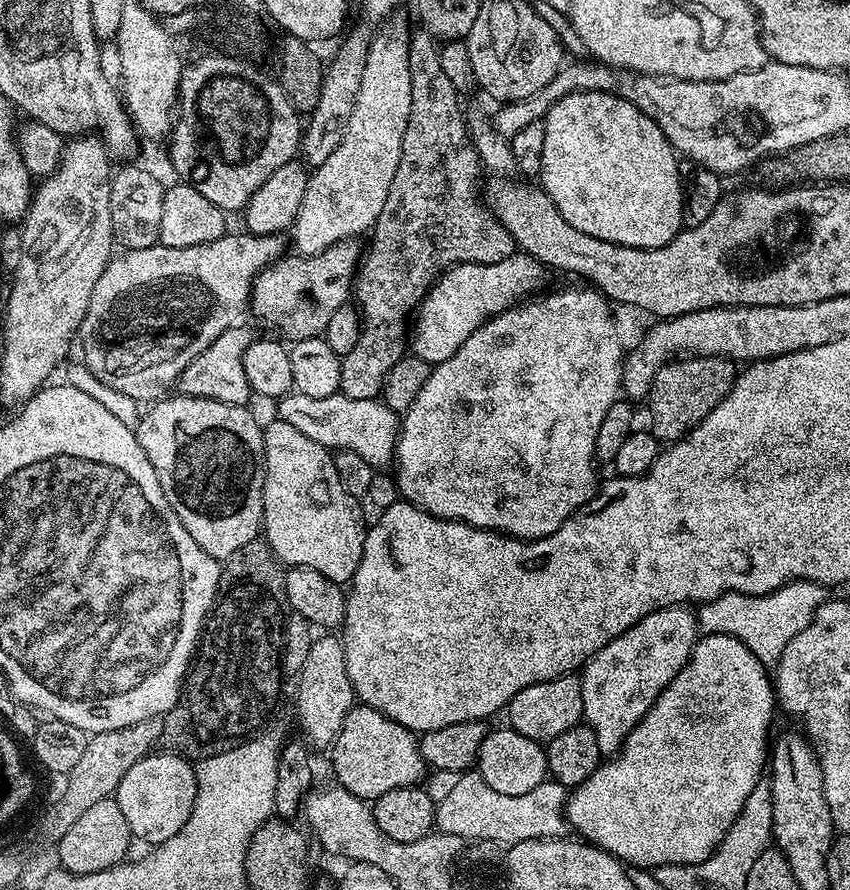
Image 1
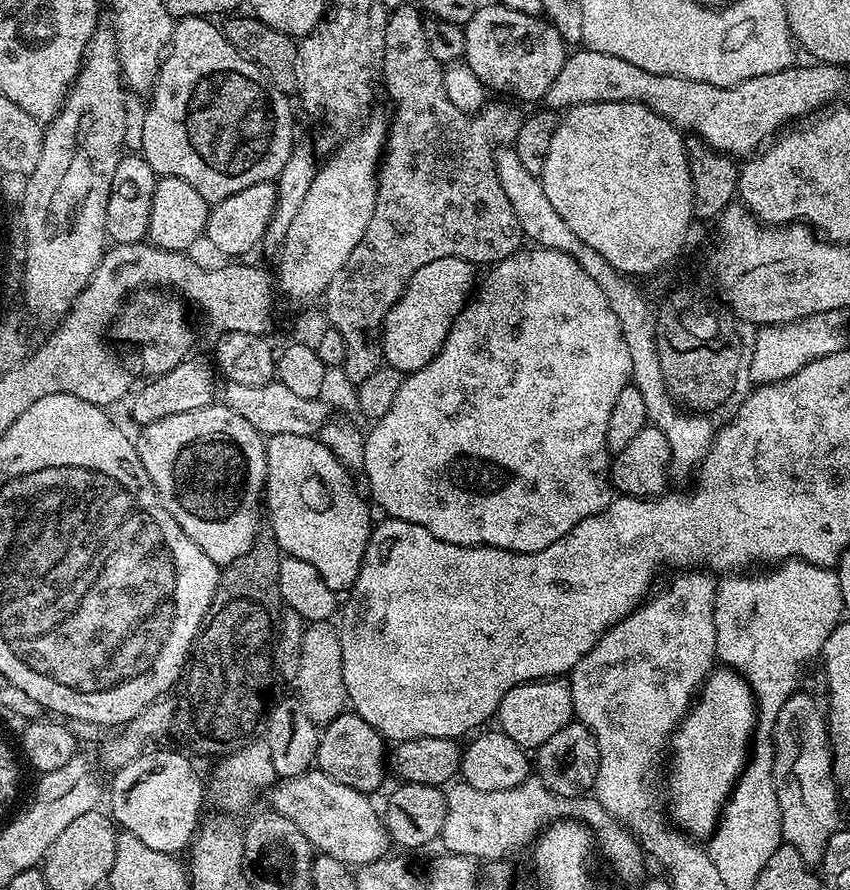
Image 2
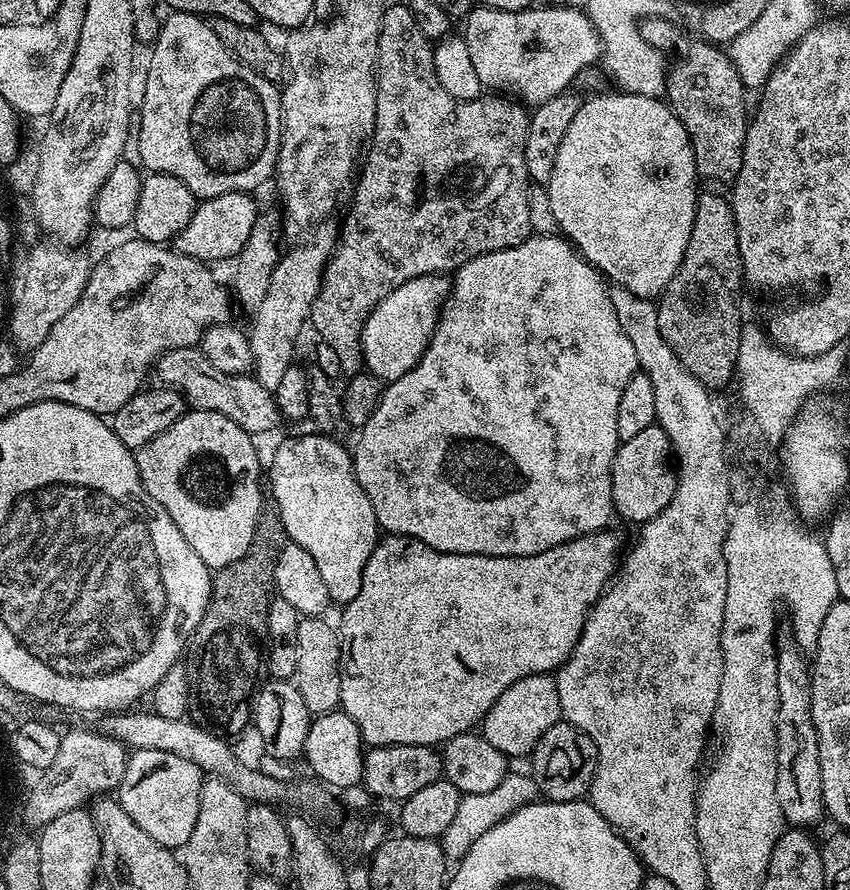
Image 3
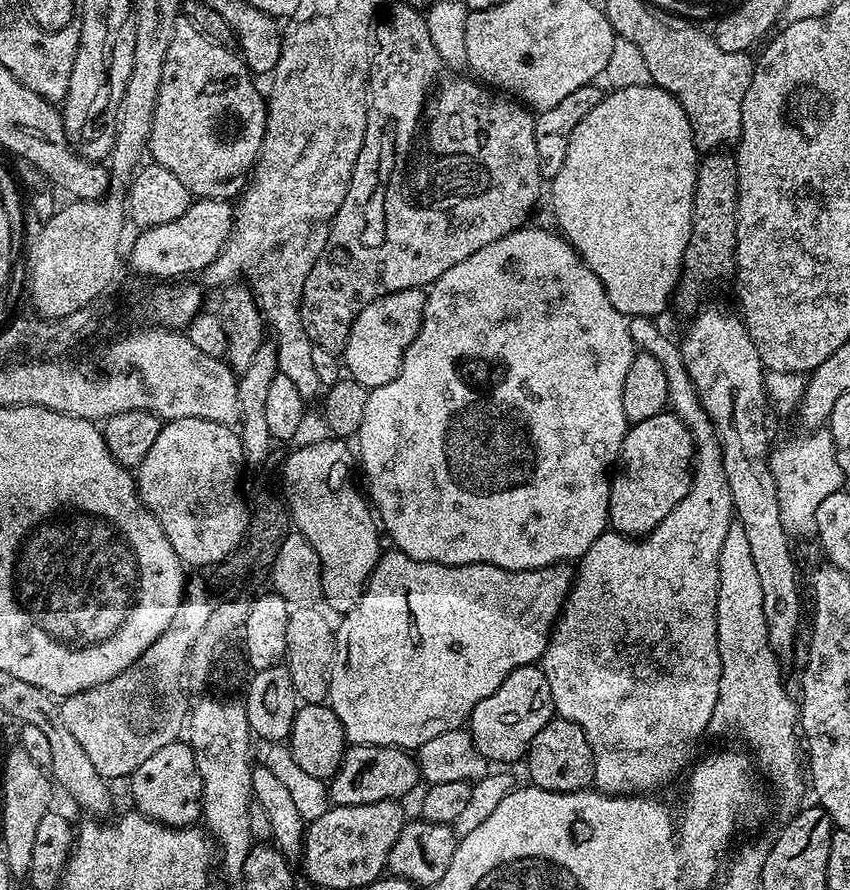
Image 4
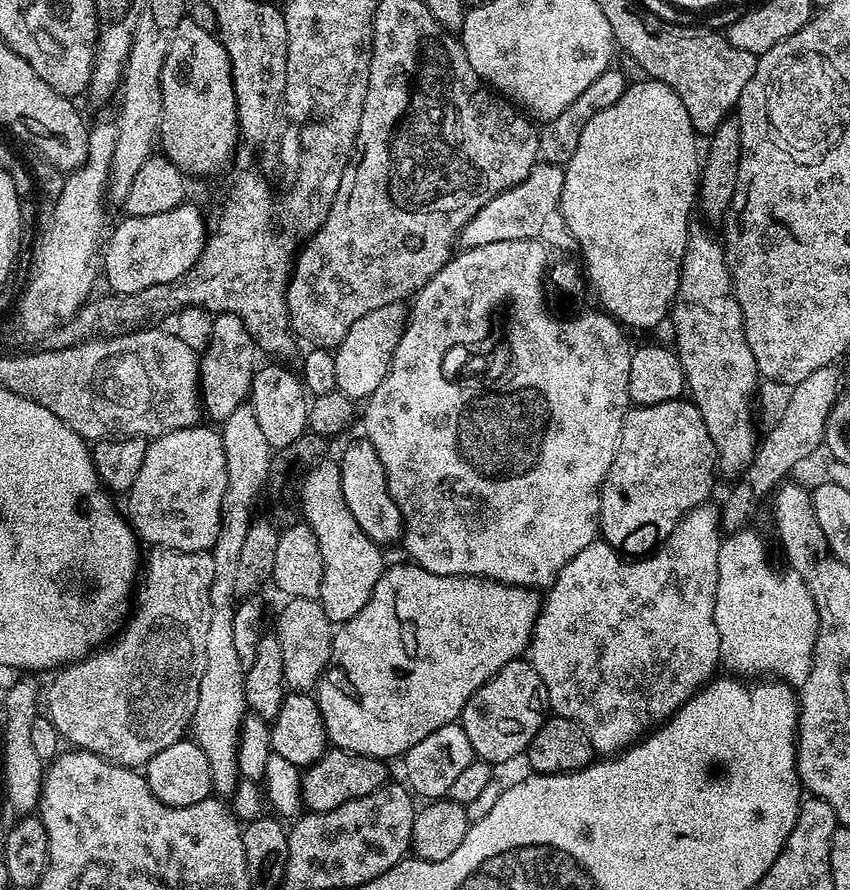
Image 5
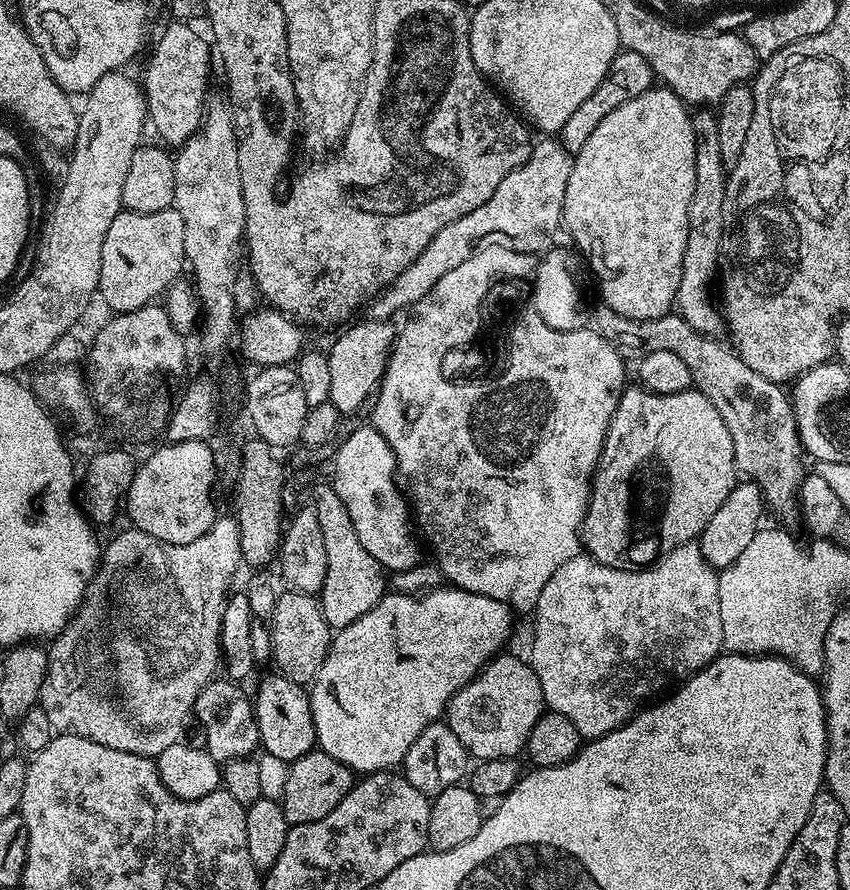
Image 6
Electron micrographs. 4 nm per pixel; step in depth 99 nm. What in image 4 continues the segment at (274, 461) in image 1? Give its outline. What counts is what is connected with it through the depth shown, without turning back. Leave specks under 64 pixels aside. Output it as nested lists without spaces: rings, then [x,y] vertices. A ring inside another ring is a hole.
[[[327,438],[317,444],[304,444],[296,448],[284,460],[284,492],[283,499],[288,505],[288,514],[295,531],[302,533],[306,542],[314,546],[314,554],[318,554],[322,566],[322,600],[336,611],[336,614],[349,612],[362,598],[364,588],[372,577],[382,555],[378,520],[365,495],[356,489],[352,481],[354,472],[354,452],[347,448],[340,438]]]

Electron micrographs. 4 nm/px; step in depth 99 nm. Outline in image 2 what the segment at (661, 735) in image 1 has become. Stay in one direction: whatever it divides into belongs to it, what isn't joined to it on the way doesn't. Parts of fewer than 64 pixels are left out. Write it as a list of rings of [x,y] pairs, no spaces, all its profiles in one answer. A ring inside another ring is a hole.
[[[727,666],[717,667],[709,672],[707,680],[700,686],[698,699],[685,714],[684,719],[676,725],[670,741],[670,760],[672,756],[672,765],[668,768],[668,796],[672,799],[670,820],[679,831],[693,838],[708,838],[715,832],[721,816],[724,815],[728,797],[735,790],[736,782],[748,763],[755,730],[756,699],[752,697],[752,687],[739,672],[733,672]]]

